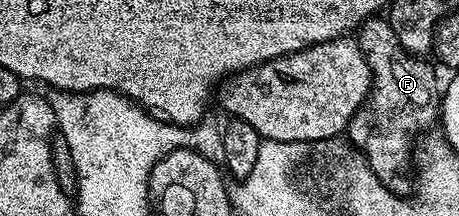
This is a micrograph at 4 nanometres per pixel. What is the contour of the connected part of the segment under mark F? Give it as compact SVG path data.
M374 17L367 20L366 23L362 23L355 38L361 46L361 52L367 57L367 65L373 74L373 87L369 91L365 103L349 122L347 139L350 139L361 150L358 151L360 158L364 159L365 164L371 169L371 173L375 173L378 181L389 191L405 197L415 187L414 176L411 173L409 176L408 171L409 162L411 165L415 159L415 144L418 142L419 136L428 132L432 128L429 126L432 123L434 126L439 119L442 92L438 90L437 79L433 76L434 64L432 62L430 62L431 64L425 63L429 61L424 58L409 55L403 49L403 45L399 43L395 29L391 29L388 18L385 17Z

